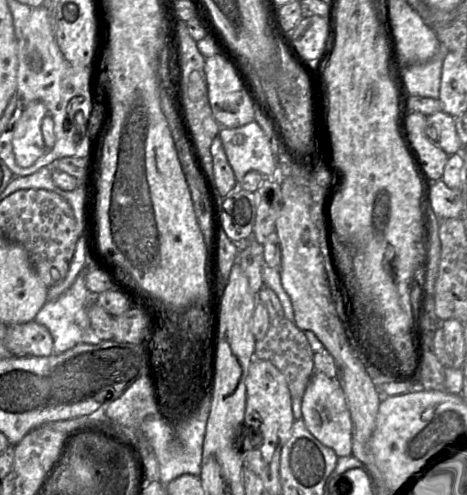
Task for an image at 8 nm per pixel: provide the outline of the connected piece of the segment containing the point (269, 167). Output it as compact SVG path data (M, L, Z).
M255 120L236 128L220 125L218 136L238 182L251 170L263 176L276 176L277 157L270 140Z

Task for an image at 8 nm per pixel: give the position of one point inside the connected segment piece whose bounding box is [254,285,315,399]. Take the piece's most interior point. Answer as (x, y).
(284, 345)

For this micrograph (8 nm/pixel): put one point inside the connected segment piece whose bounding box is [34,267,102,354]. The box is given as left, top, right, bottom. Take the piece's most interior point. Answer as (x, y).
(66, 318)

